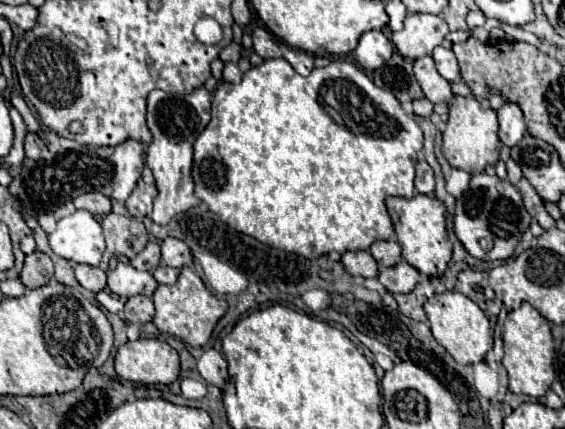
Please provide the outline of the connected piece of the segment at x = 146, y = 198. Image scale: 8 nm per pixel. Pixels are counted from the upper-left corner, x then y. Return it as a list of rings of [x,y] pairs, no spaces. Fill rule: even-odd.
[[[142,179],[126,199],[126,209],[136,217],[142,219],[152,213],[152,201],[156,197],[156,189],[152,185],[146,185]]]

